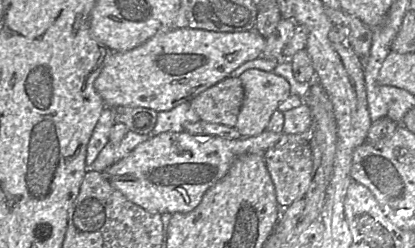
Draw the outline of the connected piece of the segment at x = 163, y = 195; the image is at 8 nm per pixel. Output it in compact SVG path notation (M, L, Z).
M186 131L165 132L134 148L104 173L129 201L150 213L168 217L197 210L204 195L228 174L233 163L245 154L265 154L275 147L281 134L263 132L255 137L230 140L195 136Z

